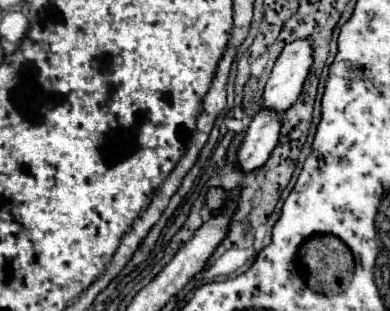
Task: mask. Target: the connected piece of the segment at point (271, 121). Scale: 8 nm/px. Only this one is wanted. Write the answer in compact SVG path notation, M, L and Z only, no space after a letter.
M265 108L259 110L251 126L247 128L245 140L239 148L239 166L245 172L261 168L267 162L269 154L279 142L281 126L283 126L283 114Z

